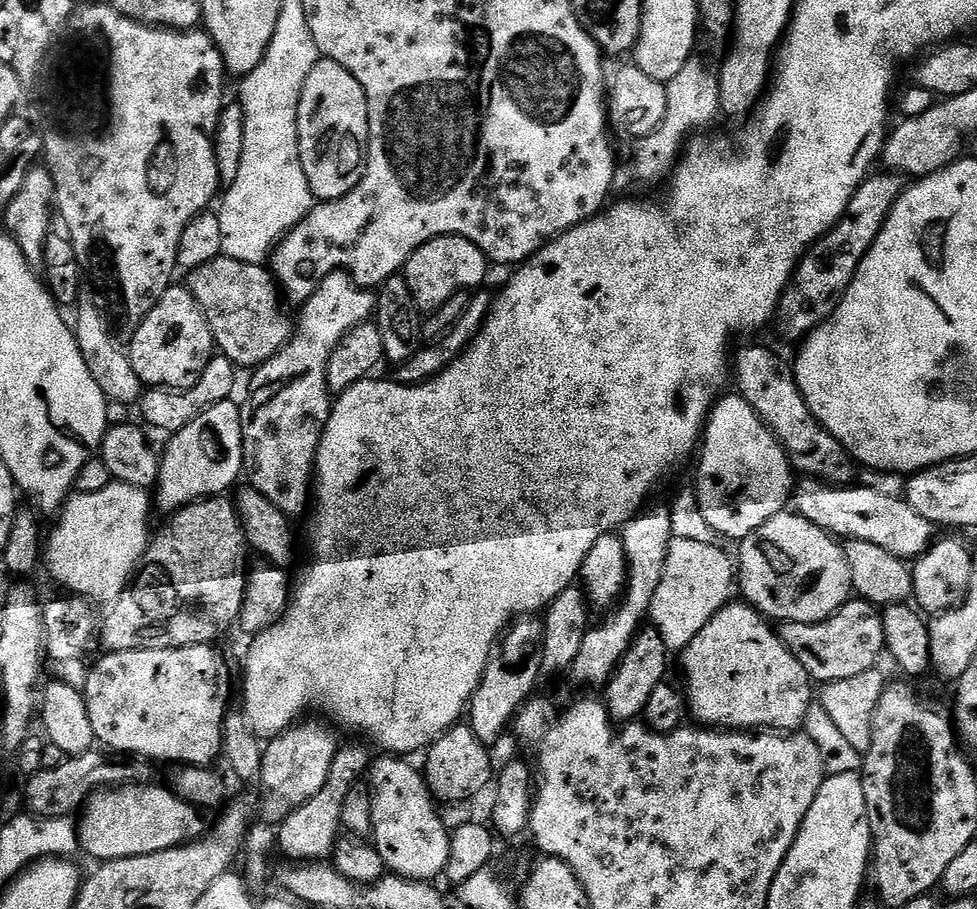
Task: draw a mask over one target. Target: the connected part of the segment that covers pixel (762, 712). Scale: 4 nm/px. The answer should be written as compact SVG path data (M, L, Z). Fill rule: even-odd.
M730 602L698 633L682 653L684 684L688 710L697 725L717 730L800 730L807 708L814 701L814 681L802 670L802 662L790 654L780 640L779 631L747 602Z

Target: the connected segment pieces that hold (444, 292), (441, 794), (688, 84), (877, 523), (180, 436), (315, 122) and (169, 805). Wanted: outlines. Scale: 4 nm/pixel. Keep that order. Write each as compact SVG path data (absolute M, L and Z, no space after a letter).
M439 236L414 250L412 257L404 264L402 275L421 313L431 314L450 302L454 294L479 289L483 285L480 283L488 276L488 268L488 257L478 250L478 246L474 246L474 242L464 236Z
M457 722L442 733L427 749L428 761L422 764L424 780L428 791L441 805L457 804L460 800L469 800L472 796L481 795L484 788L493 783L492 756L489 745L476 737L474 730L464 722Z
M693 58L688 61L682 74L667 85L668 109L666 118L649 136L639 137L632 148L632 161L621 163L616 173L616 184L624 188L640 188L643 184L656 184L671 173L686 141L693 135L692 128L700 128L711 122L720 112L720 82Z
M804 478L793 487L790 508L796 515L814 522L814 526L833 537L844 536L845 541L874 542L874 546L882 546L886 554L894 554L905 562L915 561L934 543L934 526L904 499L874 493L861 486L833 486L823 480Z
M235 399L223 400L210 406L201 416L196 416L185 428L171 437L160 456L160 504L165 513L171 514L187 504L205 498L216 498L236 479L241 479L244 470L244 425L240 408Z
M321 58L306 86L302 86L302 98L298 102L298 146L302 158L302 170L317 201L340 200L358 182L364 173L366 141L368 139L368 109L364 103L364 91L338 62Z
M152 783L102 788L89 796L78 819L80 852L93 856L96 862L103 862L158 854L162 850L181 847L185 841L197 839L205 831L200 821L201 813L193 805L178 799L171 787L159 788Z

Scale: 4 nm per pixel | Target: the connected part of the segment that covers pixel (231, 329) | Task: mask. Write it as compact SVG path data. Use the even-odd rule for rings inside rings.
M222 254L206 262L206 266L191 269L187 276L186 286L194 294L210 326L213 345L219 355L227 358L237 369L259 368L292 340L293 317L284 313L285 305L276 277L264 264L238 262Z

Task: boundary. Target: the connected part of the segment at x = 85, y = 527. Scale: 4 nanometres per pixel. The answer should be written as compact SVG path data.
M114 482L110 486L106 486L106 490L98 490L98 494L82 494L81 492L76 492L75 494L69 495L68 499L64 502L64 507L60 509L58 515L55 517L55 520L57 520L56 525L52 528L52 533L50 533L49 536L47 533L46 547L42 552L42 560L46 568L48 564L49 574L65 588L65 593L71 594L73 597L83 598L88 602L95 602L94 600L97 600L98 603L104 604L103 606L111 605L123 594L130 581L137 575L144 554L147 552L150 543L150 532L148 536L148 511L151 510L152 504L148 501L148 495L149 493L143 488L119 482Z

